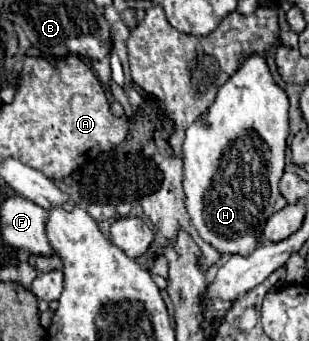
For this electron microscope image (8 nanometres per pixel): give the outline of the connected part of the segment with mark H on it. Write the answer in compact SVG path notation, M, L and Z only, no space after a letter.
M249 56L241 68L219 88L213 106L187 128L183 142L183 188L191 222L199 236L221 254L249 256L259 246L265 222L279 198L279 180L285 168L285 140L289 134L287 94L273 82L265 60Z

